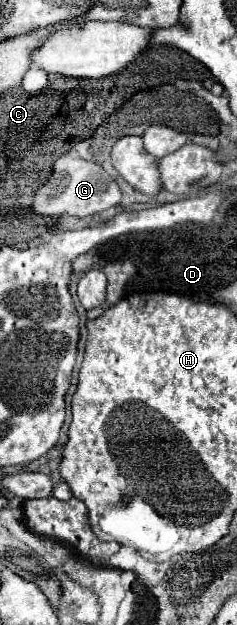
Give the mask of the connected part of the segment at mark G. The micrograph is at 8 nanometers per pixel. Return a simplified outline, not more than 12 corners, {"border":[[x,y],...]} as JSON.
{"border":[[62,154],[34,194],[38,216],[88,218],[120,204],[114,178]]}

